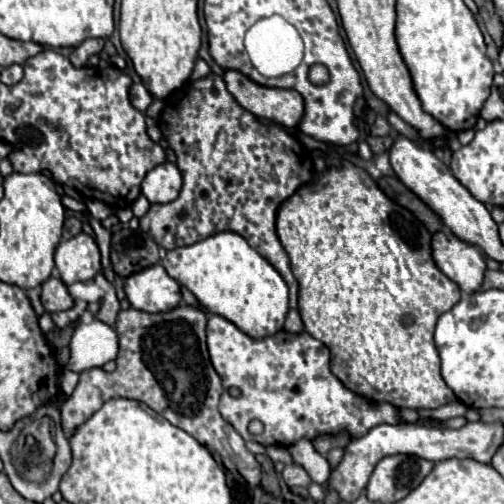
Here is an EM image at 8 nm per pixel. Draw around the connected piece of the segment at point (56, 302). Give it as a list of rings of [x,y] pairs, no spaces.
[[[49,278],[41,286],[41,304],[51,314],[59,310],[69,310],[73,306],[73,298],[69,296],[67,286],[59,278]]]

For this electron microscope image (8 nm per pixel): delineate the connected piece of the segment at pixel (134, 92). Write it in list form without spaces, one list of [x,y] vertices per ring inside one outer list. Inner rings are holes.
[[[133,84],[131,90],[129,90],[129,94],[131,94],[133,106],[135,106],[137,110],[141,110],[141,112],[145,112],[145,110],[151,106],[151,102],[153,102],[151,92],[149,92],[143,84]]]

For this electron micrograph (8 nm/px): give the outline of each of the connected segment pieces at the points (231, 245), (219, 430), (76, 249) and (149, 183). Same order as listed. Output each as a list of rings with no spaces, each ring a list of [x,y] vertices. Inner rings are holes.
[[[217,232],[191,246],[173,248],[163,264],[169,276],[187,286],[207,312],[227,318],[247,336],[263,340],[283,330],[289,312],[287,284],[269,260],[255,252],[239,234]]]
[[[181,302],[179,306],[175,306],[167,312],[157,312],[157,314],[141,312],[135,308],[121,310],[117,314],[117,322],[115,322],[115,332],[119,338],[119,354],[115,358],[117,368],[111,374],[105,372],[103,368],[93,368],[93,370],[81,372],[79,384],[77,384],[73,396],[65,398],[61,404],[61,418],[63,418],[65,434],[71,436],[75,432],[75,428],[79,424],[83,424],[93,412],[97,412],[103,406],[103,402],[107,402],[109,398],[121,396],[121,398],[139,400],[139,402],[147,404],[149,408],[153,408],[163,418],[167,418],[173,426],[191,434],[203,446],[215,450],[225,460],[225,466],[229,470],[233,470],[233,466],[235,466],[237,472],[253,488],[261,488],[261,466],[257,464],[255,456],[245,448],[243,438],[233,430],[233,426],[229,426],[229,422],[225,422],[225,418],[217,410],[219,396],[221,396],[221,378],[209,360],[209,352],[207,352],[207,344],[205,344],[205,324],[207,324],[205,312],[195,306],[189,306],[185,302]]]
[[[81,232],[57,246],[55,264],[61,274],[61,280],[67,286],[93,280],[101,270],[99,246],[89,234]]]
[[[163,162],[157,168],[153,168],[141,184],[141,192],[151,204],[173,202],[179,190],[181,190],[181,172],[173,162]]]

